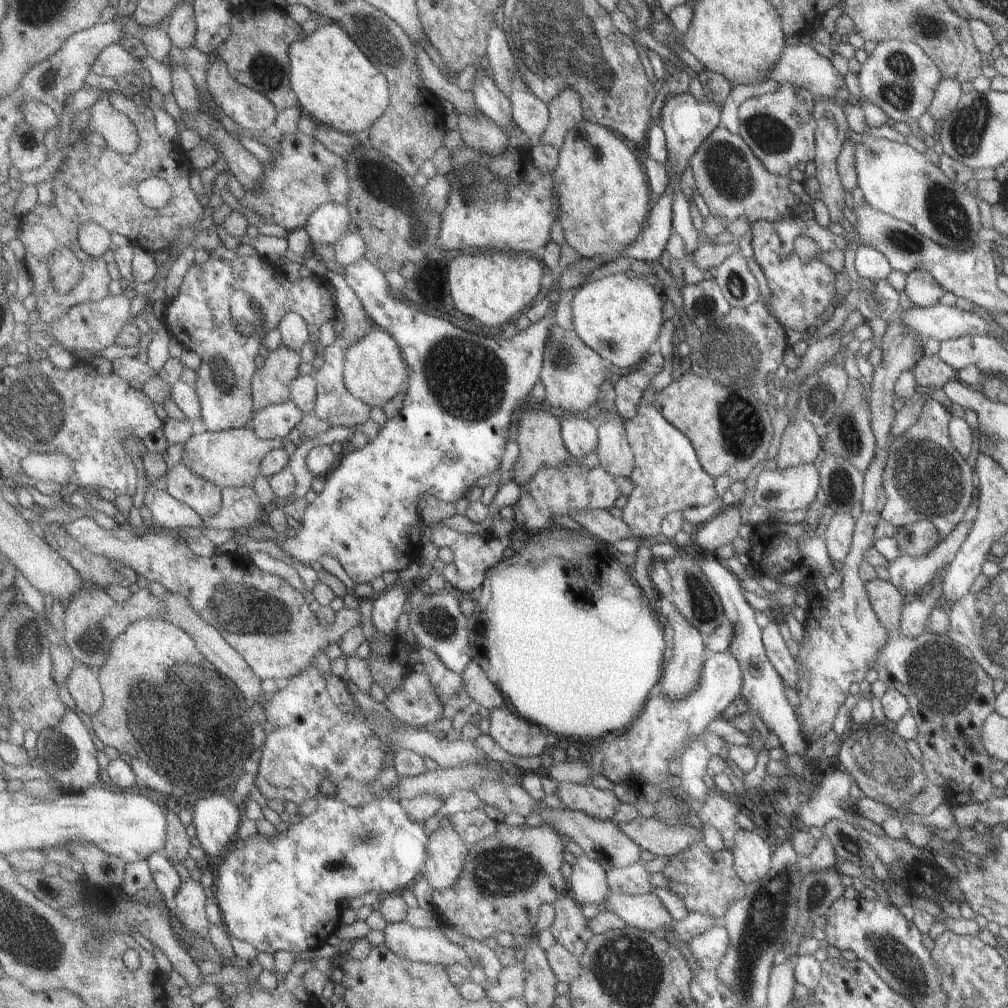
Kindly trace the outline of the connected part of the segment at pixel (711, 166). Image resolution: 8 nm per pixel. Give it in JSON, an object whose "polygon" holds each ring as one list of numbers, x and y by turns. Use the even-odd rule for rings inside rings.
{"polygon":[[719,125,693,156,691,164,698,190,705,198,713,216,727,220,729,224,746,216,750,228,758,220,778,221,797,217,791,213,797,201,797,188,788,175,776,175,765,168,752,146,739,134]]}

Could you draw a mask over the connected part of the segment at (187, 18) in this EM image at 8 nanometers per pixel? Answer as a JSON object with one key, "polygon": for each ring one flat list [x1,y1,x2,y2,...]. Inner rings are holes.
{"polygon":[[179,2,172,10,166,29,174,46,180,49,193,49,198,31,195,17,192,4]]}

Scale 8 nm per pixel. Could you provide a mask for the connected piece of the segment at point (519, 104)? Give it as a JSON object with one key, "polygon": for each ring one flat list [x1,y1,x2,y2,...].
{"polygon":[[527,89,515,90,509,97,518,128,528,136,530,142,540,144,541,135,550,121,548,104]]}

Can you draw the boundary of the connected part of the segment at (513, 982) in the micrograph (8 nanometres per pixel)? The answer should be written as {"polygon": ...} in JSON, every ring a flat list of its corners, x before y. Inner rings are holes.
{"polygon":[[523,962,506,966,495,983,487,980,483,984,485,994,498,1003,505,1002,509,998,524,996,527,975]]}

